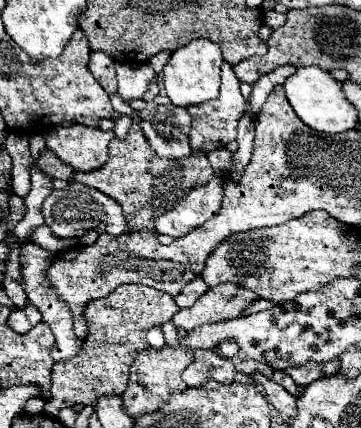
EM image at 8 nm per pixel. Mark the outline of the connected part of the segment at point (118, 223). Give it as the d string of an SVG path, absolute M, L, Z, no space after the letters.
M78 181L70 183L66 189L52 191L42 203L42 215L46 219L46 225L52 229L52 233L62 239L64 237L82 237L88 231L122 235L128 229L128 221L124 217L120 203L116 203L112 197L100 193L98 189L92 189Z

